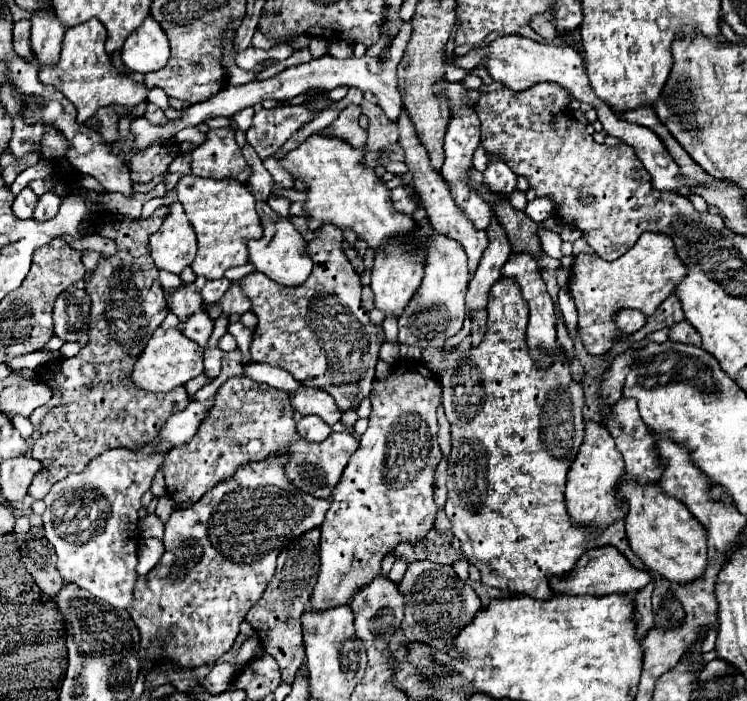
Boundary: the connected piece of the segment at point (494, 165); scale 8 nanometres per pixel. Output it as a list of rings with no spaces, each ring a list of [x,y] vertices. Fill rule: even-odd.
[[[502,156],[490,158],[488,168],[484,170],[484,180],[486,184],[490,184],[490,188],[504,196],[508,196],[516,188],[516,174],[506,166]]]

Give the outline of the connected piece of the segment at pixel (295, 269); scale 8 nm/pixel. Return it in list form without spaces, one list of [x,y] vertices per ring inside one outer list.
[[[274,218],[274,222],[264,230],[264,238],[250,240],[248,244],[248,262],[262,274],[266,274],[270,280],[282,284],[282,286],[300,286],[306,282],[306,278],[312,272],[312,260],[304,250],[306,242],[300,236],[300,232],[286,220],[286,218]]]

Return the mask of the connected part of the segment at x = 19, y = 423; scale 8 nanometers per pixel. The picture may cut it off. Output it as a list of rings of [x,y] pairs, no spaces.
[[[14,416],[12,418],[12,424],[14,424],[14,428],[22,434],[22,438],[30,438],[32,436],[32,432],[34,432],[34,426],[32,426],[32,422],[28,420],[28,418],[24,418],[24,416]]]

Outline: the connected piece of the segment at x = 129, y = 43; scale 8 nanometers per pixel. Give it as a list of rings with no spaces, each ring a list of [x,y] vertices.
[[[150,16],[136,32],[132,32],[126,38],[122,46],[122,62],[132,72],[140,74],[156,72],[166,64],[168,58],[170,58],[168,38],[162,32],[160,24]]]

